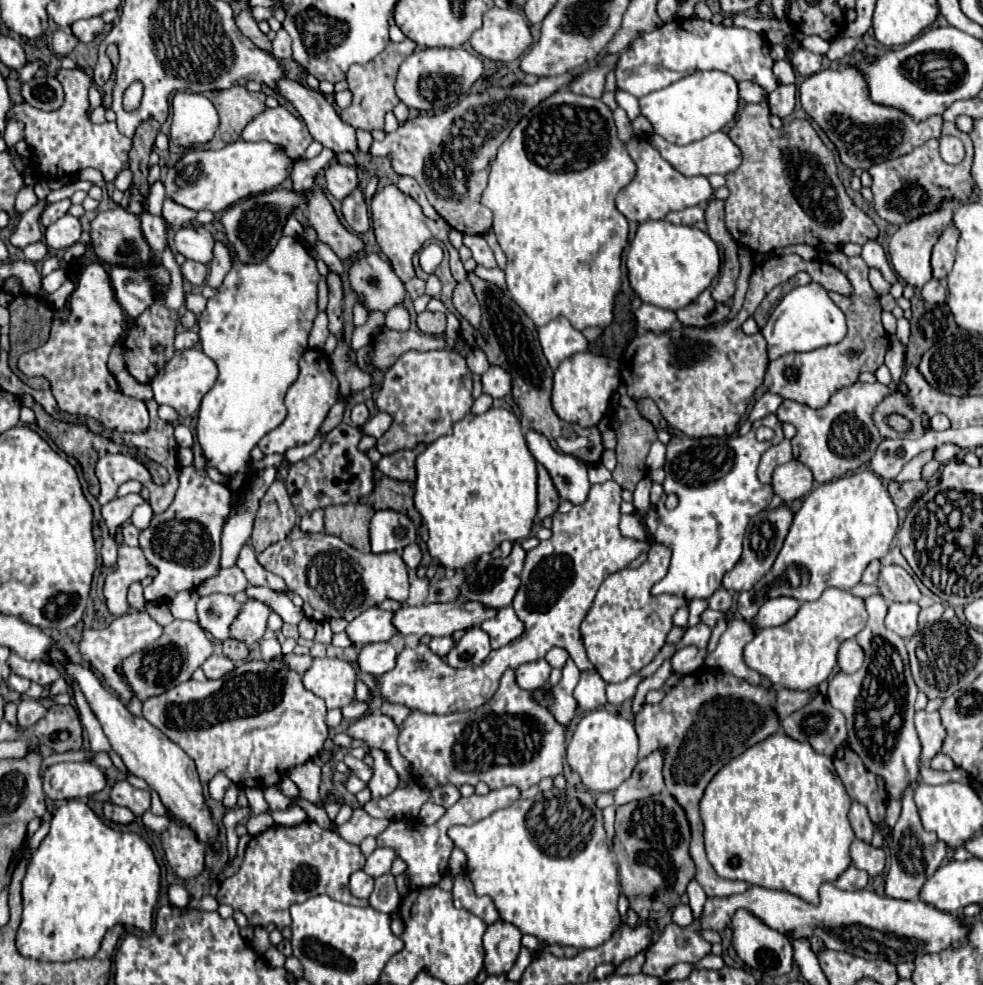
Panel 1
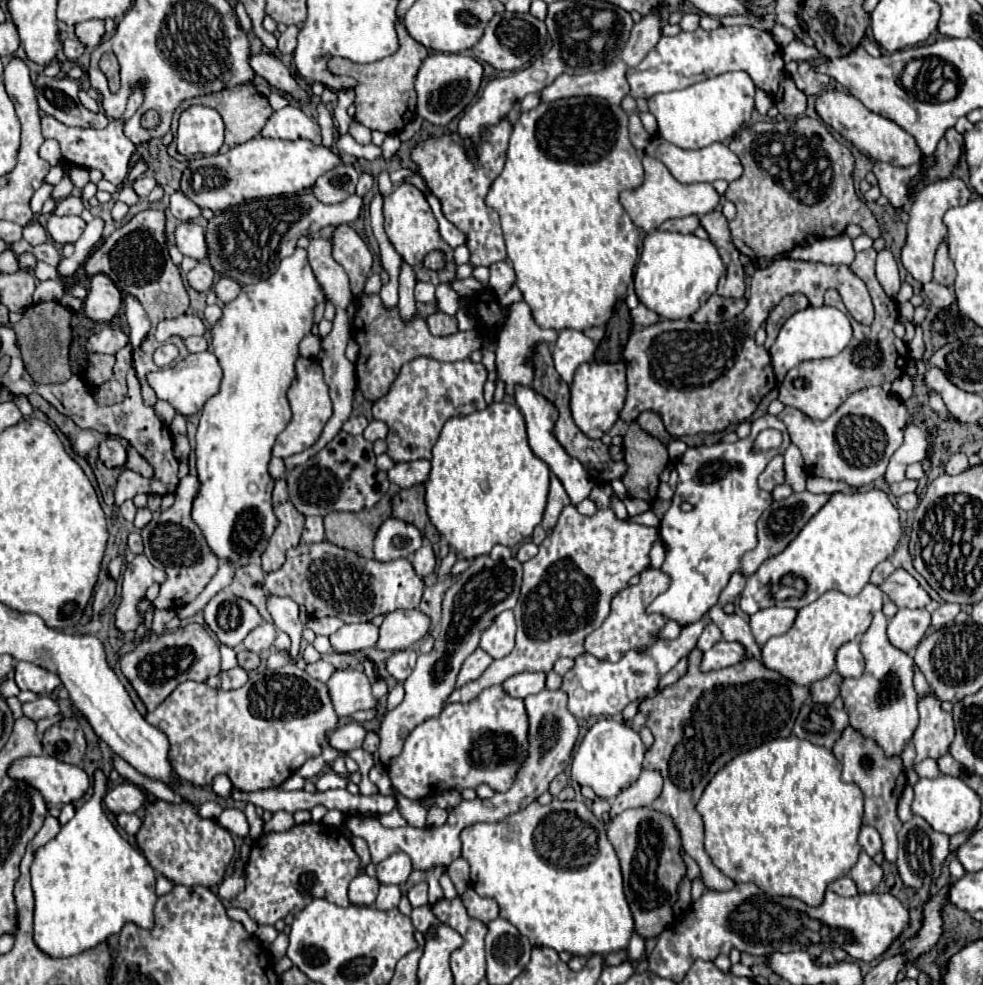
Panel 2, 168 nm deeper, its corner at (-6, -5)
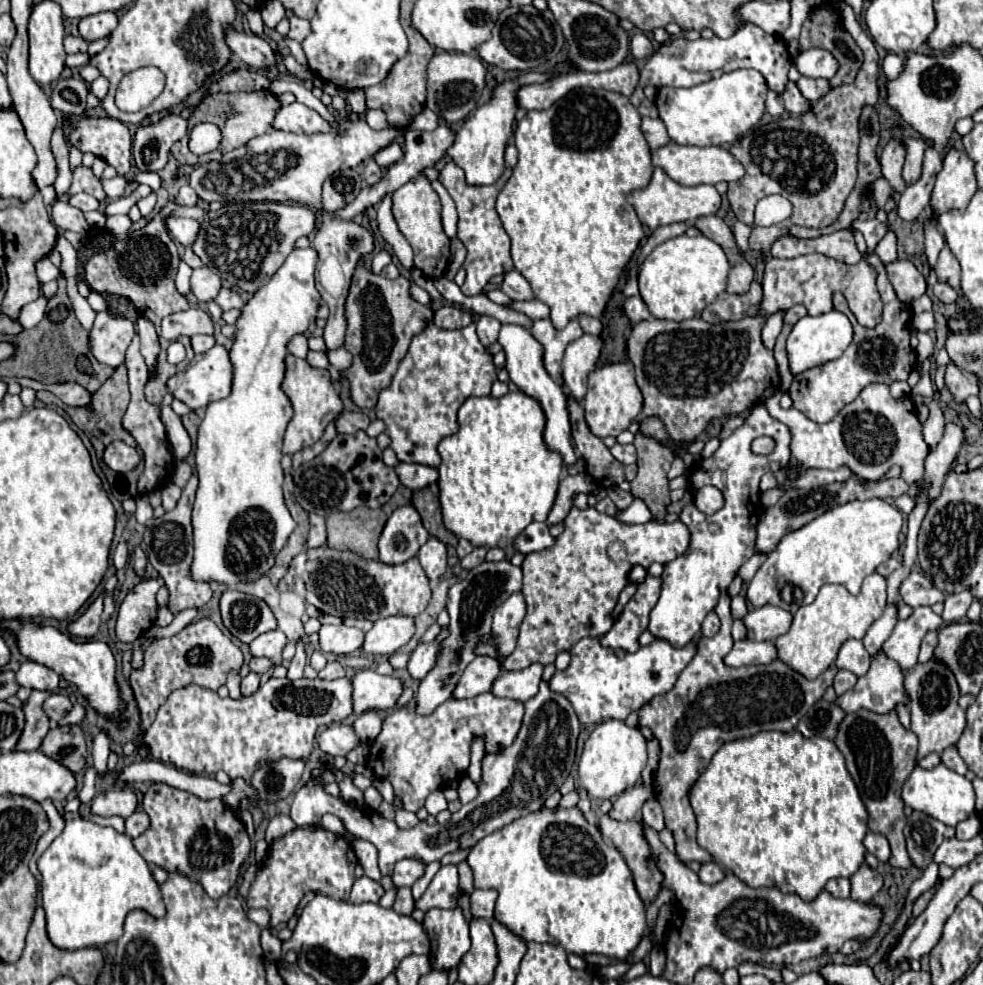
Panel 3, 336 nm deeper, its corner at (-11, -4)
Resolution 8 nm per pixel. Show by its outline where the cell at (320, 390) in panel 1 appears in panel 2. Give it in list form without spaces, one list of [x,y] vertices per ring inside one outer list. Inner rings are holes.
[[[300,357],[296,361],[296,379],[292,381],[292,385],[288,389],[288,401],[290,401],[290,407],[292,407],[292,421],[278,435],[278,439],[274,443],[274,449],[272,449],[272,455],[280,457],[280,459],[286,459],[290,455],[296,455],[296,453],[302,453],[302,451],[310,449],[318,441],[326,421],[332,417],[332,399],[330,399],[330,393],[328,393],[328,385],[324,381],[322,367],[318,365],[318,359]]]

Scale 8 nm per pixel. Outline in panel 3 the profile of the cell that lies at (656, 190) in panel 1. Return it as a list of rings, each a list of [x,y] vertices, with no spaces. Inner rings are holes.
[[[655,168],[651,182],[641,188],[635,190],[627,196],[629,204],[635,208],[639,220],[649,226],[651,230],[665,226],[665,224],[673,224],[673,222],[695,222],[699,216],[711,216],[719,210],[721,206],[721,196],[715,190],[715,186],[681,186],[677,182],[673,182],[661,168]]]

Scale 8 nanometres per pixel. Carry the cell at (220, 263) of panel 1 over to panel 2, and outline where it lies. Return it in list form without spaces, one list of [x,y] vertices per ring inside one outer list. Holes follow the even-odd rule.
[[[222,277],[222,279],[218,279],[218,283],[214,285],[214,291],[216,291],[218,299],[220,299],[222,303],[226,303],[226,301],[232,301],[234,297],[238,297],[240,285],[238,285],[238,281],[234,281],[234,279]]]

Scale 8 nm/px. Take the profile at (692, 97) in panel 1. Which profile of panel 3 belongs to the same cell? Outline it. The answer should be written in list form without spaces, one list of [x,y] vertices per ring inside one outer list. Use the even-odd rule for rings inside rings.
[[[735,70],[727,72],[719,78],[703,82],[693,88],[661,88],[657,94],[657,110],[659,118],[665,122],[667,132],[673,142],[689,144],[689,146],[723,146],[733,144],[741,138],[747,130],[751,130],[765,114],[765,96],[767,96],[767,82],[757,70]]]

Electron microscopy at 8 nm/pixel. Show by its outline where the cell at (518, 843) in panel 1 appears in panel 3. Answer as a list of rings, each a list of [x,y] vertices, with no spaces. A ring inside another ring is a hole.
[[[541,808],[513,820],[499,832],[479,840],[479,844],[473,846],[467,864],[473,870],[475,888],[493,888],[499,892],[495,920],[527,942],[557,944],[579,956],[605,954],[615,960],[625,960],[637,948],[647,930],[645,906],[639,892],[635,892],[631,870],[621,852],[607,844],[599,828],[591,826],[577,808]]]

